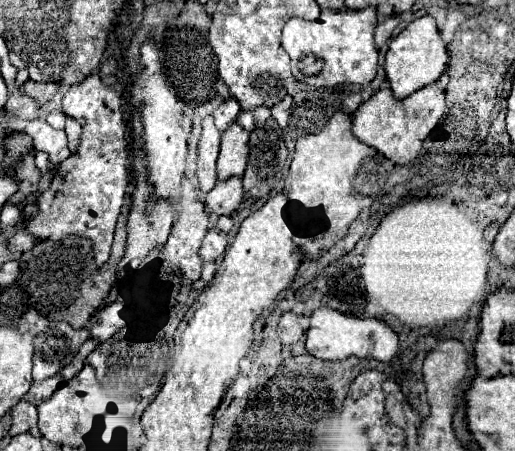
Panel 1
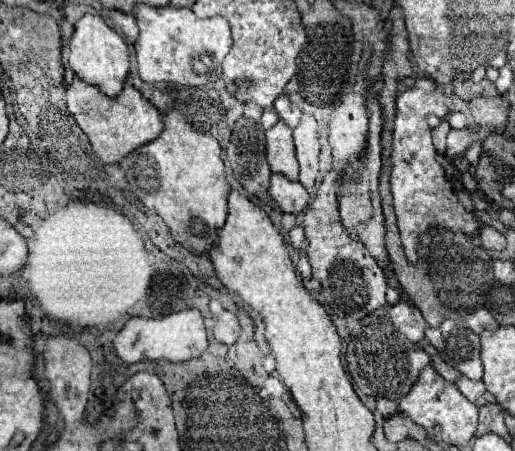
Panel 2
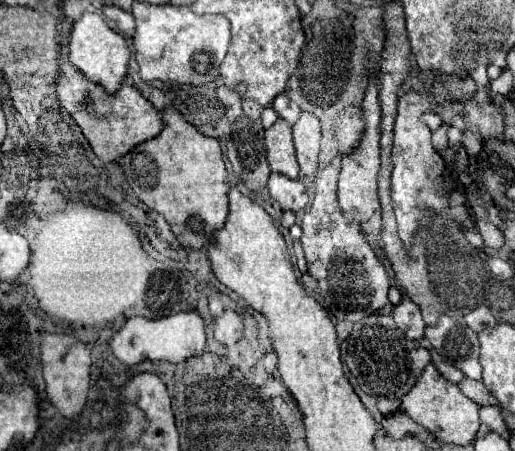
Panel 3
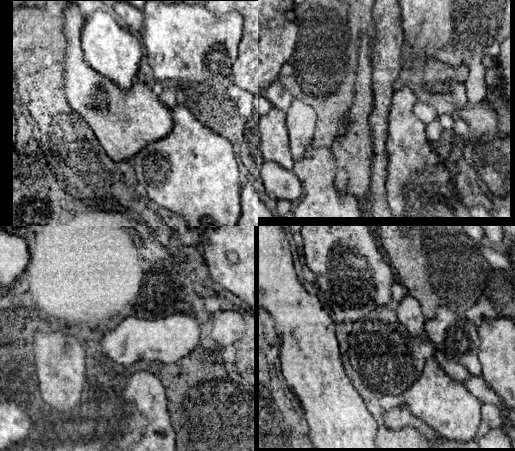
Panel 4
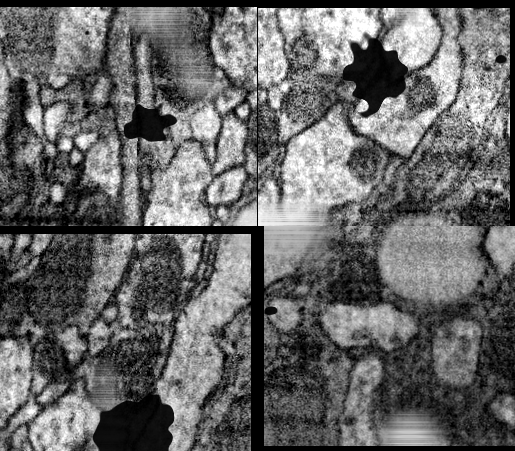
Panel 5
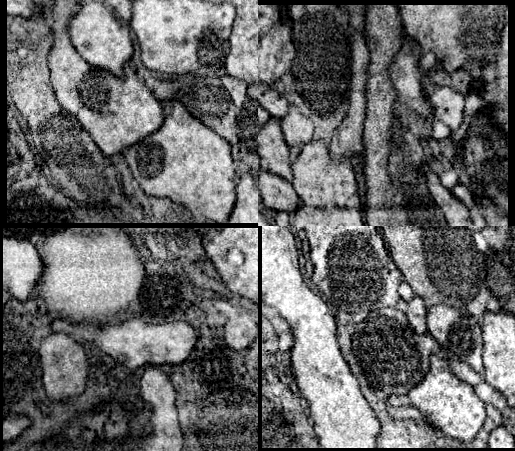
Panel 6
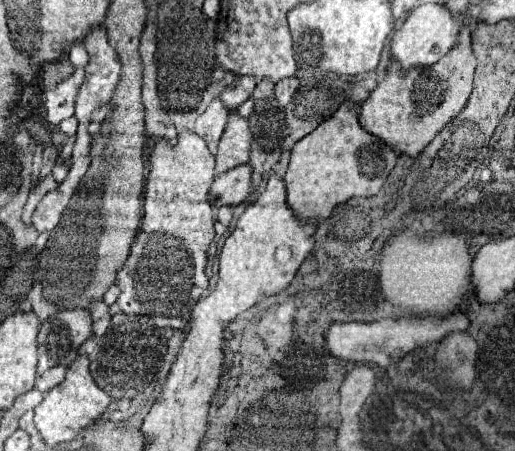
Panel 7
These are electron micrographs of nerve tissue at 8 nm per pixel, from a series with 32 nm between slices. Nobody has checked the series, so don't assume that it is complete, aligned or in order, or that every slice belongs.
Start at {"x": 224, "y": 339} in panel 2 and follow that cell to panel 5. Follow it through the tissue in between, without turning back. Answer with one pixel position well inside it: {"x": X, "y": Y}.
{"x": 284, "y": 312}

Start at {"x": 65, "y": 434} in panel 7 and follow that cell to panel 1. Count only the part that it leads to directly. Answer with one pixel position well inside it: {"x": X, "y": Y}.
{"x": 67, "y": 419}

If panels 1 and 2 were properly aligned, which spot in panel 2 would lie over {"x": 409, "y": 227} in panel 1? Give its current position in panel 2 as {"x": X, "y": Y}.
{"x": 105, "y": 227}

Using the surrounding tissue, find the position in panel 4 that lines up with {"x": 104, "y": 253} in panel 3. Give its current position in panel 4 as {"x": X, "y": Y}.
{"x": 100, "y": 253}

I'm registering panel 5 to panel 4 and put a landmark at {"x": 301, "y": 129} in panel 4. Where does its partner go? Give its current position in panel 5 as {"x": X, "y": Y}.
{"x": 204, "y": 135}

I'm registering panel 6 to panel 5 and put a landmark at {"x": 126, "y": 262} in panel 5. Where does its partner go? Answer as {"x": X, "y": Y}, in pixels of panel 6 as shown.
{"x": 387, "y": 241}

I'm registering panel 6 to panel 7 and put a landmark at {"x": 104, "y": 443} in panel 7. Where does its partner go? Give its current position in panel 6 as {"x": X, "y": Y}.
{"x": 414, "y": 439}

